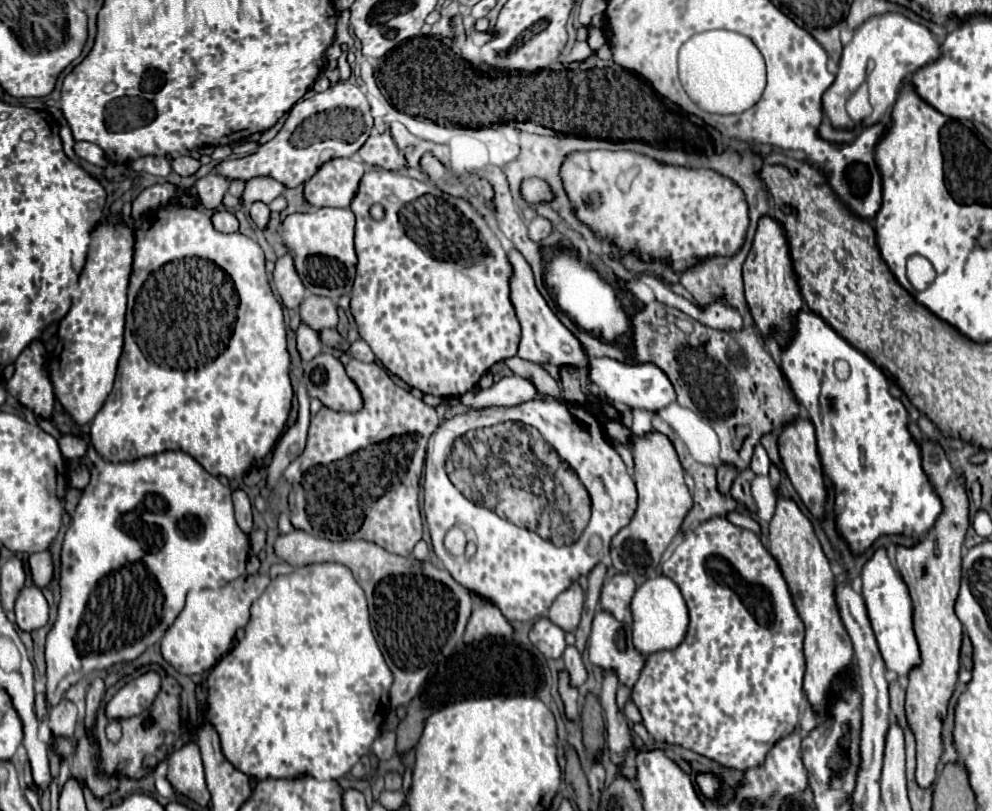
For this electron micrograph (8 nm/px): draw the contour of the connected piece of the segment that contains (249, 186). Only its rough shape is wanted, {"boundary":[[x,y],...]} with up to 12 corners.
{"boundary":[[250,179],[242,203],[272,203],[284,193],[282,183]]}

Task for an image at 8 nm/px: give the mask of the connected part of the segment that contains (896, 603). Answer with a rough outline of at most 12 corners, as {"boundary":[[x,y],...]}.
{"boundary":[[878,549],[862,597],[886,669],[920,665],[906,583]]}

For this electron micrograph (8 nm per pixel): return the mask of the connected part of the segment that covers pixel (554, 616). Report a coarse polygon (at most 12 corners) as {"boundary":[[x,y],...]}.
{"boundary":[[578,583],[558,595],[548,619],[562,631],[578,629],[584,593]]}

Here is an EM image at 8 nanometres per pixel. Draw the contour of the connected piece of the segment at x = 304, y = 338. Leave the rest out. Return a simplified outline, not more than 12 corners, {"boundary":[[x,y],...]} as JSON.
{"boundary":[[300,323],[298,351],[302,361],[320,353],[322,343],[318,331]]}

